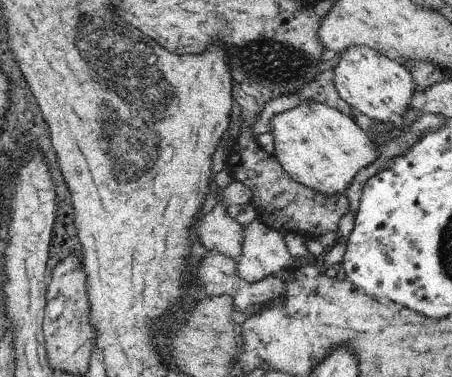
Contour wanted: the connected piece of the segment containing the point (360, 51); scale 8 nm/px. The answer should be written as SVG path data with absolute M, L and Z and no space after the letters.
M352 46L341 54L341 59L334 69L333 82L338 95L353 109L368 115L370 119L390 124L395 113L404 114L410 108L412 95L418 85L408 65L397 60L390 60L370 46Z

